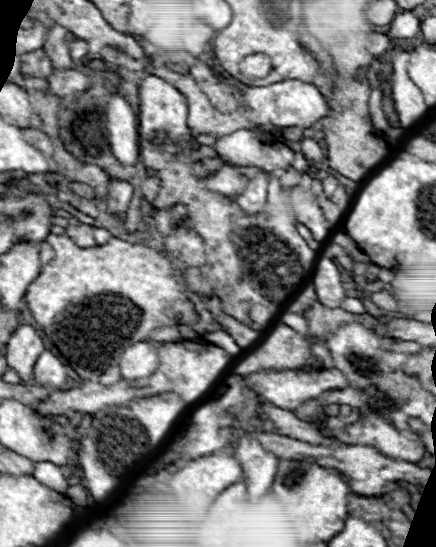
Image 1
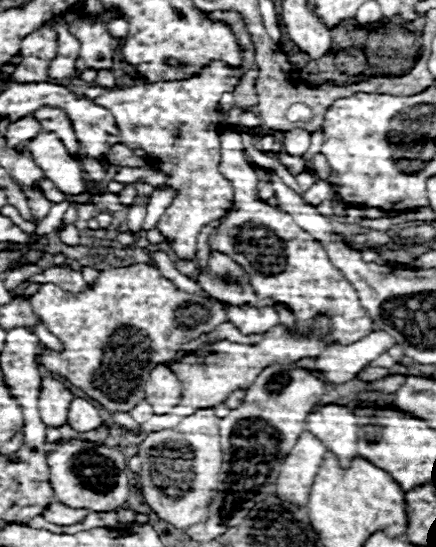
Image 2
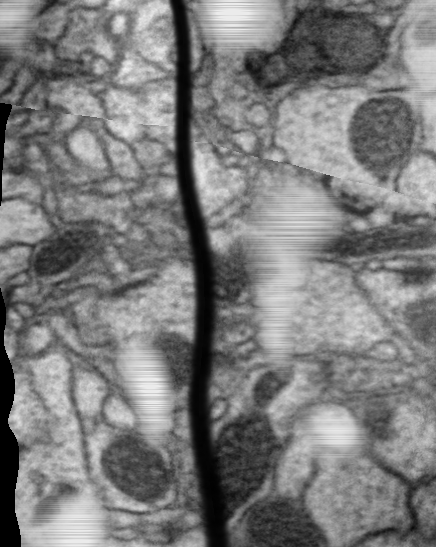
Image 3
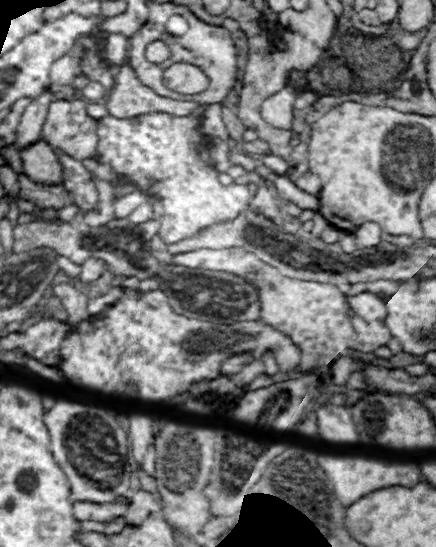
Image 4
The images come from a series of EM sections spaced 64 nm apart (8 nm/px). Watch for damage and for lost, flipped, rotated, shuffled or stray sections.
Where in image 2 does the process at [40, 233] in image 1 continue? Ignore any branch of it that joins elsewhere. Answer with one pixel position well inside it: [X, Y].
[20, 314]

